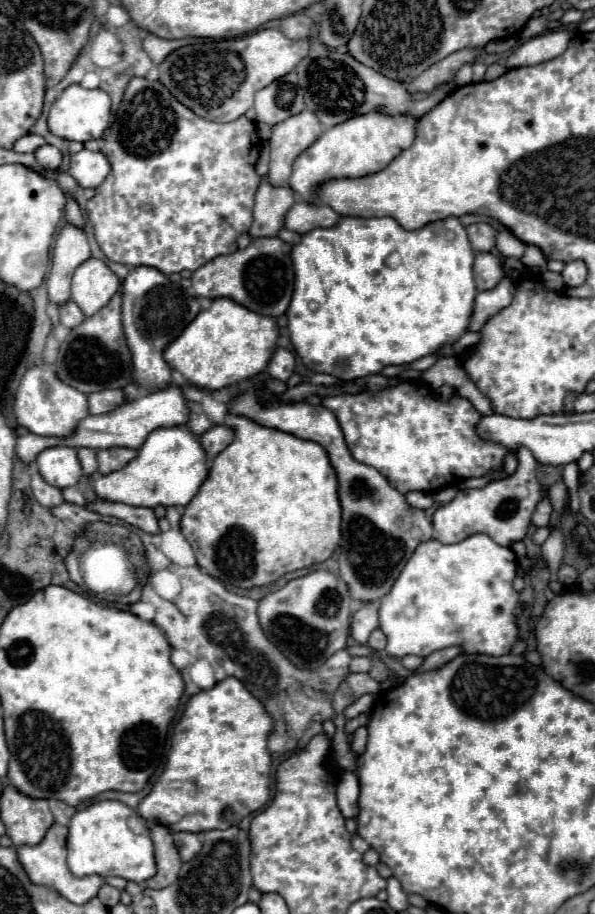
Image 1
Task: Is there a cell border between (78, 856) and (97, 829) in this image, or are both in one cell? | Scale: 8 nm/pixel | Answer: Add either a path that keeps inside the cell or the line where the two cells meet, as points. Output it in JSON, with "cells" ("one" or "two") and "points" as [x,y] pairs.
{"cells":"one","points":[[85,840]]}

